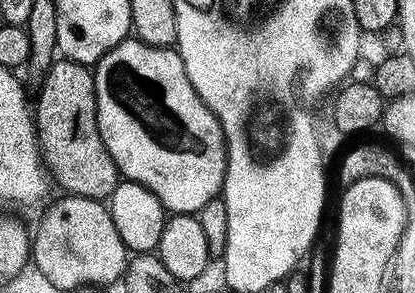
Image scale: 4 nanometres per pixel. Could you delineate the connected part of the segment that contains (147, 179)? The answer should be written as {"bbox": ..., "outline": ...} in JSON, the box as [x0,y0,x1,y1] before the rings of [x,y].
{"bbox":[93,38,227,214],"outline":[[[128,38],[115,48],[107,48],[98,57],[93,71],[95,73],[95,97],[97,98],[97,126],[101,130],[101,138],[109,150],[113,162],[126,179],[137,182],[153,194],[157,194],[157,198],[163,203],[164,209],[171,214],[197,214],[205,206],[205,202],[216,199],[222,193],[223,179],[227,169],[227,147],[225,146],[223,131],[217,122],[217,118],[209,110],[209,106],[205,106],[205,102],[197,94],[197,90],[193,90],[193,82],[189,82],[189,74],[185,70],[183,60],[174,47],[154,48],[134,38]]]}

